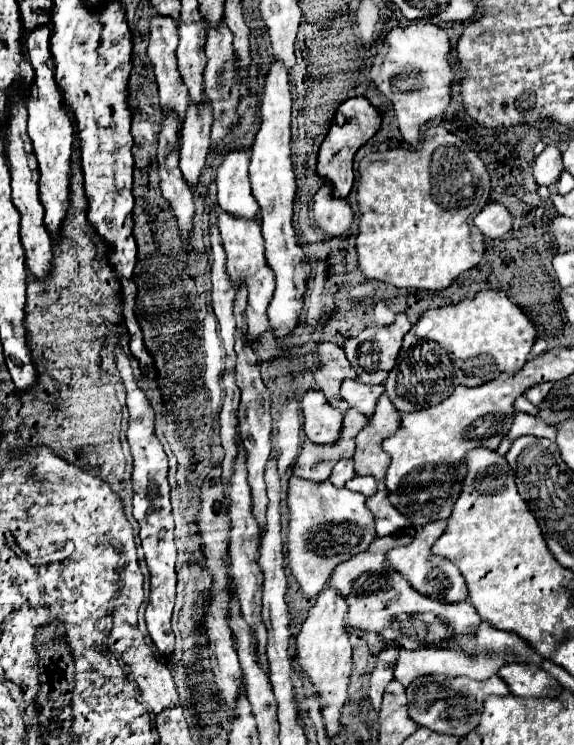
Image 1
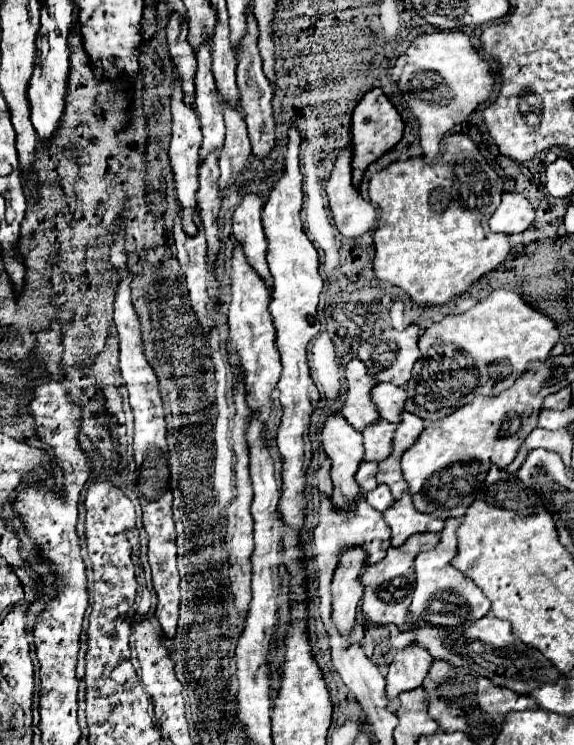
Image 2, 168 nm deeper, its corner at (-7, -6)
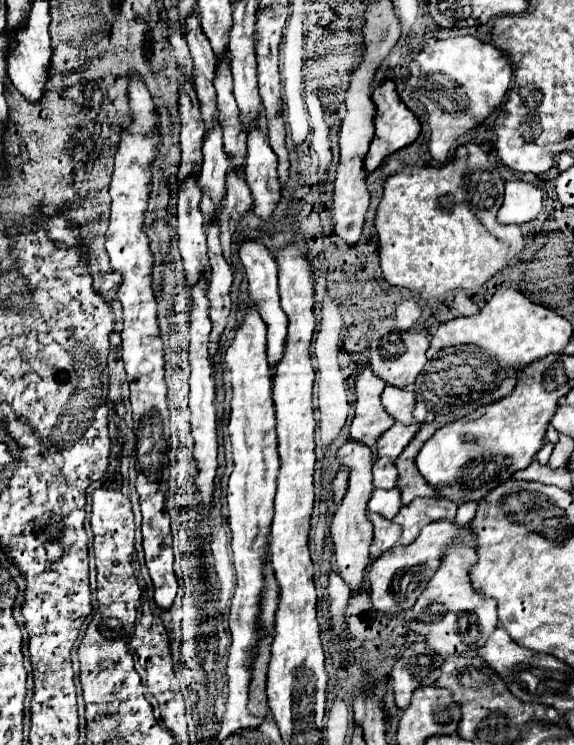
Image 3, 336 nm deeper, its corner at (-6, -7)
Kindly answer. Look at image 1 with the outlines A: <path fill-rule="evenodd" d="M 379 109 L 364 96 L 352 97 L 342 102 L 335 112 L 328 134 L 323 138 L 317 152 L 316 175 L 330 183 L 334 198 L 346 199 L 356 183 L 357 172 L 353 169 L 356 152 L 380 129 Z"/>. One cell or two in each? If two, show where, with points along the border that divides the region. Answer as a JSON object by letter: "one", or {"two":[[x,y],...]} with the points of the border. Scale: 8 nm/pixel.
{"A":"one"}

